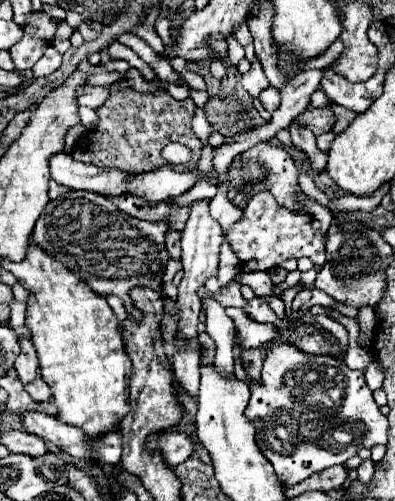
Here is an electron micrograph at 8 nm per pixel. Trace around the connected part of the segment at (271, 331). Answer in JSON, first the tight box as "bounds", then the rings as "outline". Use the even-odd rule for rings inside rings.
{"bounds":[227,308,277,358],"outline":[[[227,308],[227,312],[229,312],[229,316],[231,316],[233,322],[235,322],[237,342],[239,342],[239,346],[241,346],[240,358],[242,358],[243,350],[263,346],[263,344],[271,342],[273,336],[277,336],[275,324],[255,322],[255,320],[251,320],[241,308]]]}

